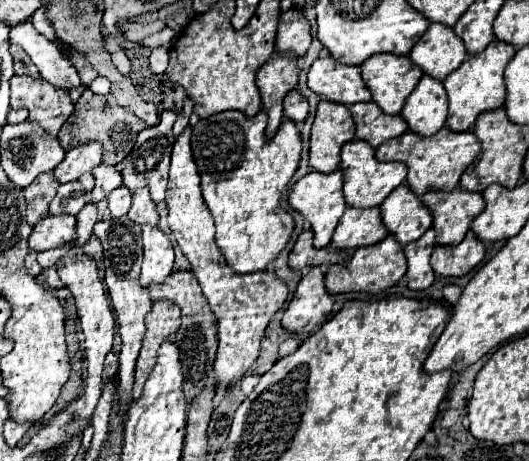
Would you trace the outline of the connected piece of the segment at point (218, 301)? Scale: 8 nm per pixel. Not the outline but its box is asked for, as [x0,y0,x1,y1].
[166,126,288,390]

